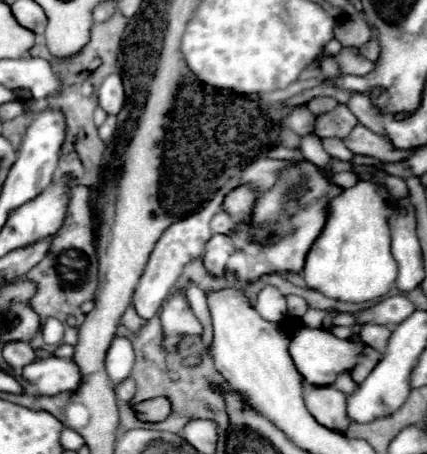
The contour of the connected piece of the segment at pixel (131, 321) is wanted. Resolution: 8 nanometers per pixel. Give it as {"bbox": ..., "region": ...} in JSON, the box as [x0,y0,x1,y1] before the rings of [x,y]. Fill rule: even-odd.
{"bbox":[121,304,145,330],"region":[[[129,304],[129,308],[127,308],[125,314],[121,316],[121,324],[125,324],[129,330],[139,330],[139,328],[145,324],[145,320],[135,312],[133,304]]]}

